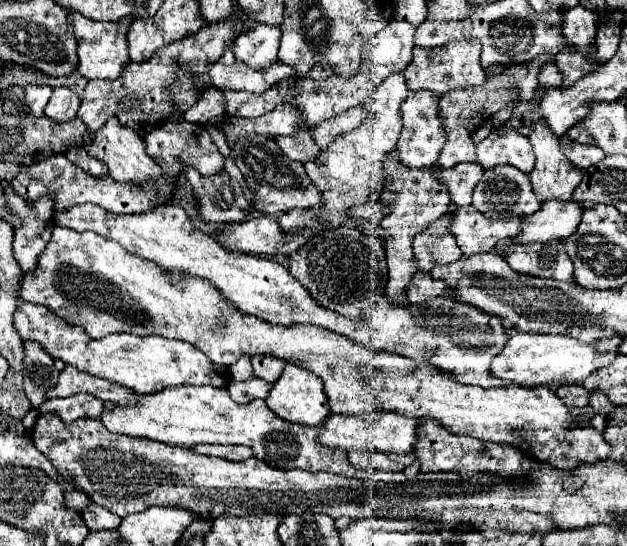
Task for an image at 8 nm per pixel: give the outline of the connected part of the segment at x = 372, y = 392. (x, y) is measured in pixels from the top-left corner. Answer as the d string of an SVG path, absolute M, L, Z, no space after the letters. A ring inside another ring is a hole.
M55 226L53 228L53 234L51 234L51 240L47 244L47 248L43 250L43 254L39 256L39 262L37 262L37 268L27 272L27 276L23 276L21 280L21 298L25 302L33 302L33 304L43 304L47 306L51 312L57 312L57 316L63 316L63 320L67 320L69 324L77 324L77 326L83 326L85 332L91 336L91 338L103 338L107 334L115 334L115 332L129 332L129 334L137 334L137 336L163 336L163 338L177 338L177 340L185 340L193 346L197 346L199 350L203 350L211 360L215 360L217 364L235 364L239 360L241 354L271 354L271 356L279 356L291 364L297 364L301 368L307 368L311 372L315 372L321 380L323 380L323 386L325 386L325 396L331 406L331 414L365 414L365 412L373 412L373 410L391 410L391 412L397 412L397 414L403 414L403 416L415 416L415 418L433 418L437 420L443 428L447 428L449 432L455 432L455 434L467 434L467 436L475 436L479 440L489 440L489 442L497 442L497 444L511 444L515 448L523 448L523 450L529 450L533 456L537 456L539 460L543 462L549 462L551 466L559 468L559 470L573 470L577 460L579 462L597 462L597 460L605 460L609 456L609 444L605 444L603 440L603 434L597 432L595 428L591 426L579 426L579 428L569 428L573 426L573 418L567 410L567 406L557 398L557 394L553 390L547 390L547 388L535 388L535 390L527 390L527 388L517 388L517 386L505 386L505 388L481 388L481 386L467 386L467 384L461 384L453 378L453 374L449 372L443 372L439 368L433 368L431 364L427 366L415 366L414 361L401 356L401 354L391 354L391 352L375 352L375 350L369 350L365 348L363 344L355 344L351 342L349 338L341 336L341 334L335 334L335 332L329 332L325 328L317 328L317 326L277 326L277 324L269 324L269 322L263 322L255 316L247 316L247 314L241 314L235 306L227 304L219 292L215 292L215 288L211 288L211 284L207 284L205 280L195 280L195 278L179 278L179 274L175 272L175 276L167 276L161 268L155 268L155 264L147 264L143 260L139 260L137 256L131 256L123 246L99 236L99 234L93 234L93 232L75 232L75 230L69 230L69 228L63 228L63 226ZM367 366L373 366L373 370L369 370ZM365 372L371 372L369 380L365 380Z

